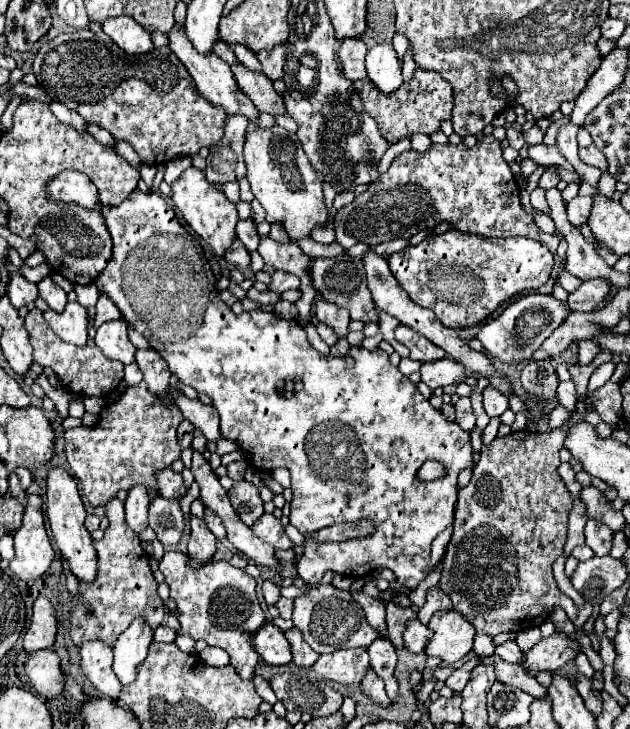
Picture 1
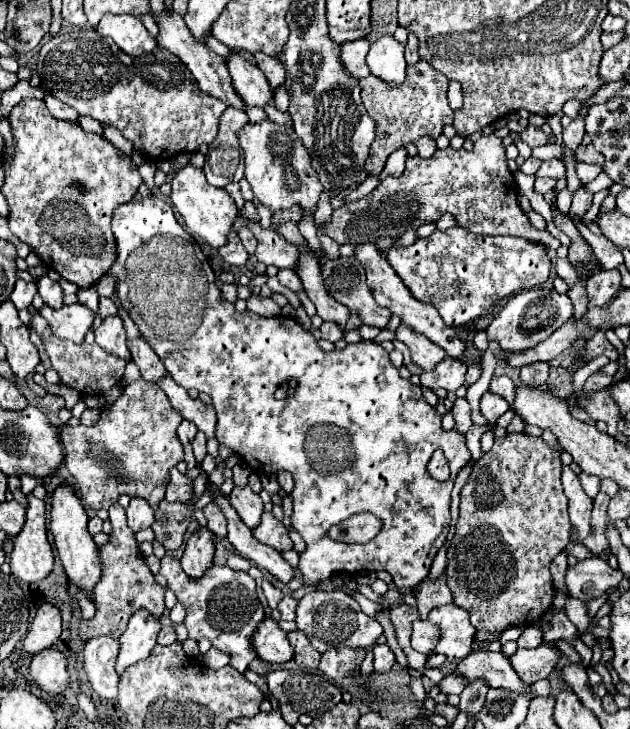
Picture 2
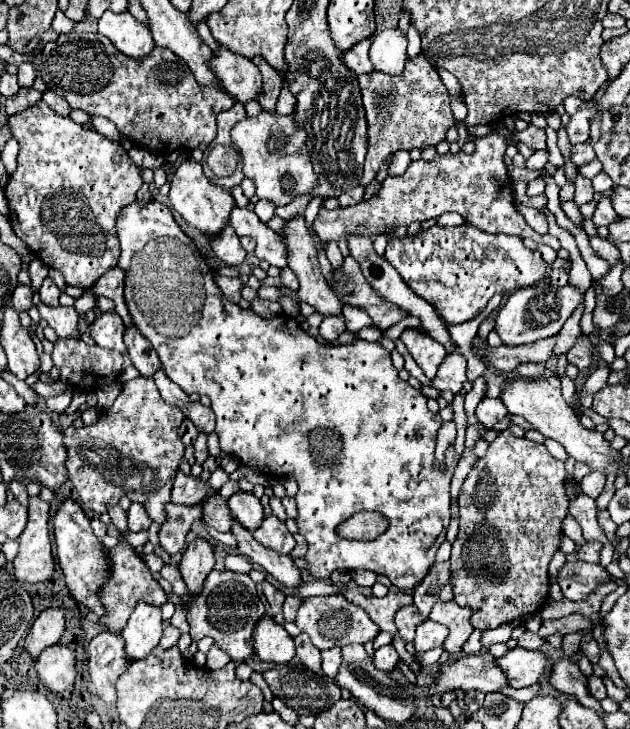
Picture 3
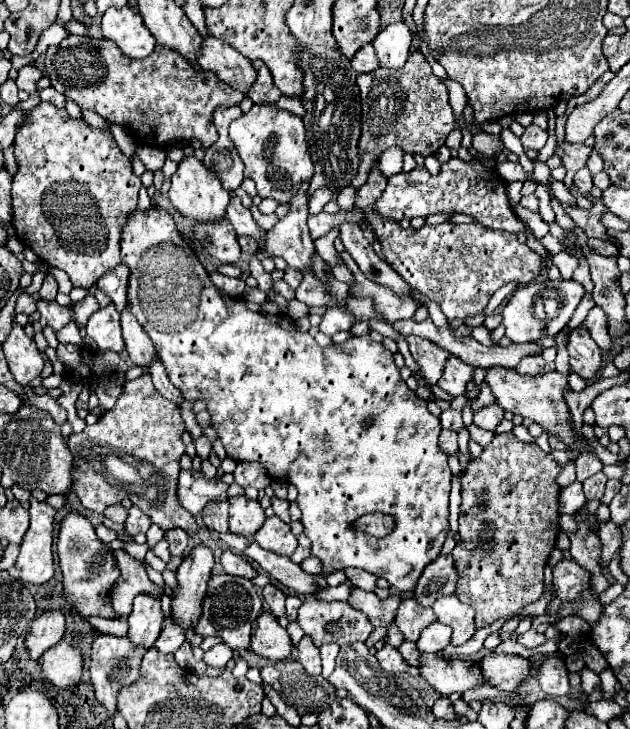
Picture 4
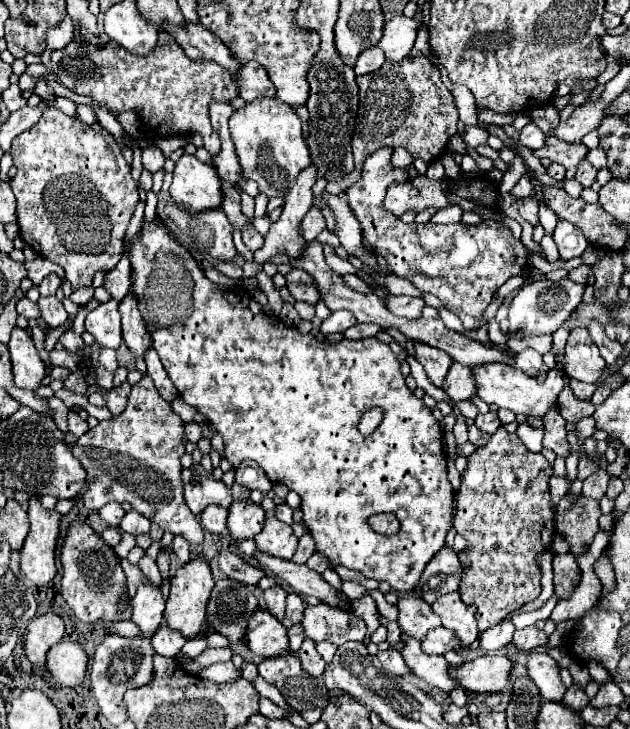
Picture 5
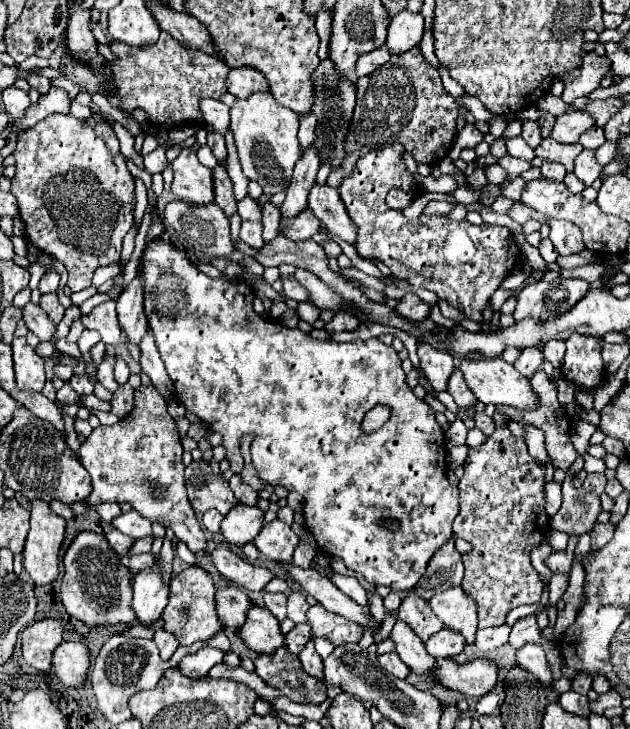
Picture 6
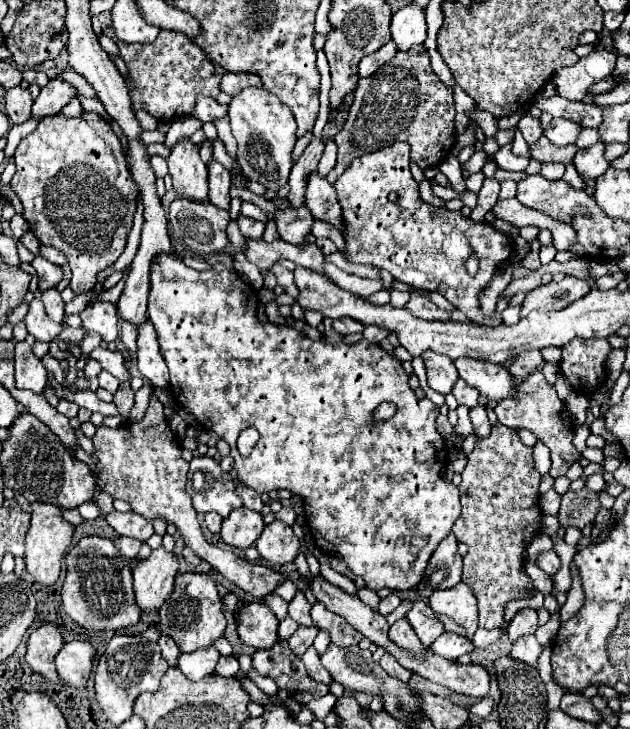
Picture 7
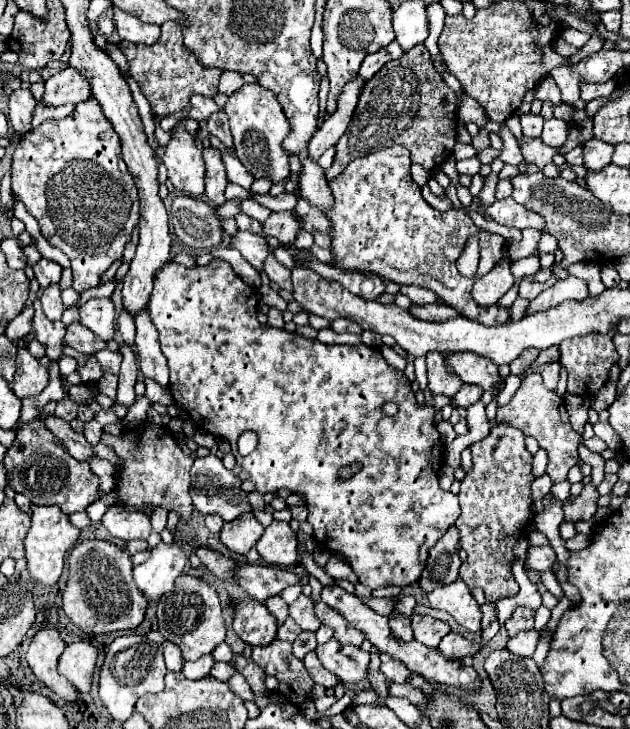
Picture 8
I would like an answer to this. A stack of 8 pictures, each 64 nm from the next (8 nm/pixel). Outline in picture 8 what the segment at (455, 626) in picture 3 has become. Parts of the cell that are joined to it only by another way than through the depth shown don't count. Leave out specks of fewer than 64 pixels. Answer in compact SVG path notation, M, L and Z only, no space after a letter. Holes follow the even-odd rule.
M462 578L428 592L428 602L432 608L446 610L468 632L474 634L480 630L482 610L476 604L476 600L472 598L470 588L466 586L466 582Z

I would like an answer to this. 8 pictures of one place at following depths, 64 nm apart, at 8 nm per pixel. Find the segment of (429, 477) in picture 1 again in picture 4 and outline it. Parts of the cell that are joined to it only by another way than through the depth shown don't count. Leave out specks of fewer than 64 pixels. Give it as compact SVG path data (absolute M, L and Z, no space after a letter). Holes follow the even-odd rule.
M442 430L438 438L439 448L447 454L452 456L458 452L458 446L456 446L456 432L454 430Z

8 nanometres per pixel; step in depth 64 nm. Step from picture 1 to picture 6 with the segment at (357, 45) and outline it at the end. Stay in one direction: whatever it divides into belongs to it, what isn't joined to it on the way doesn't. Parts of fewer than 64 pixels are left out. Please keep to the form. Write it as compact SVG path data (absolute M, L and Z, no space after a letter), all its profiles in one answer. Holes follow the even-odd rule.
M382 46L382 48L378 48L378 50L372 50L372 52L364 54L364 56L360 56L360 60L358 60L358 64L356 64L356 74L358 74L358 76L368 76L368 74L374 72L376 68L380 68L390 56L392 56L392 54L390 54L390 50L388 50L386 46Z

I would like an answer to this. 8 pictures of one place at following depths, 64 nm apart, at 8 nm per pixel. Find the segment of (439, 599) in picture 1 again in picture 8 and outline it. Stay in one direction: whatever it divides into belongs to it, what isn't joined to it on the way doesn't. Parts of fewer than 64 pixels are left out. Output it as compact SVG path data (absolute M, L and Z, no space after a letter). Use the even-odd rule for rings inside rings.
M452 524L428 552L426 568L420 576L420 588L424 592L432 592L432 588L438 588L440 584L452 584L452 580L458 578L460 558L456 552L456 544L460 544L460 534Z

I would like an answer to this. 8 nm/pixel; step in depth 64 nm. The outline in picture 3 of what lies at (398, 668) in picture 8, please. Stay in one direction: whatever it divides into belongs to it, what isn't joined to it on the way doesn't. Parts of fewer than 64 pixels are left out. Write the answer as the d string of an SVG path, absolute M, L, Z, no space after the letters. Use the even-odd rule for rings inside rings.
M382 646L374 652L374 664L376 668L384 670L384 672L392 672L396 666L398 666L398 652L394 650L394 646Z

